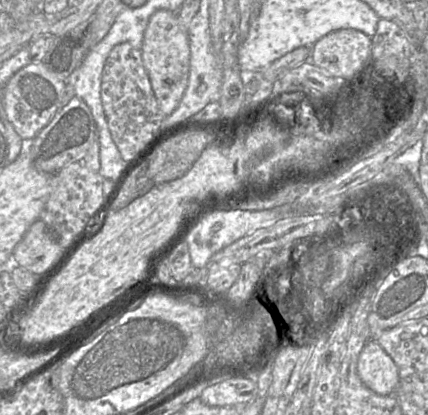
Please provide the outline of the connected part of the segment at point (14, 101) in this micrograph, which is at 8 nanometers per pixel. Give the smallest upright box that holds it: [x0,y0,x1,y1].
[3,62,66,142]

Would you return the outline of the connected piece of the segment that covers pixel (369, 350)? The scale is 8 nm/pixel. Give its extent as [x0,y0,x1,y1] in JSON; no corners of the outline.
[357,339,399,395]

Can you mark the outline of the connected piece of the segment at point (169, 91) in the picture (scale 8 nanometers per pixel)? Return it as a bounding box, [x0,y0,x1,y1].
[141,10,190,116]

